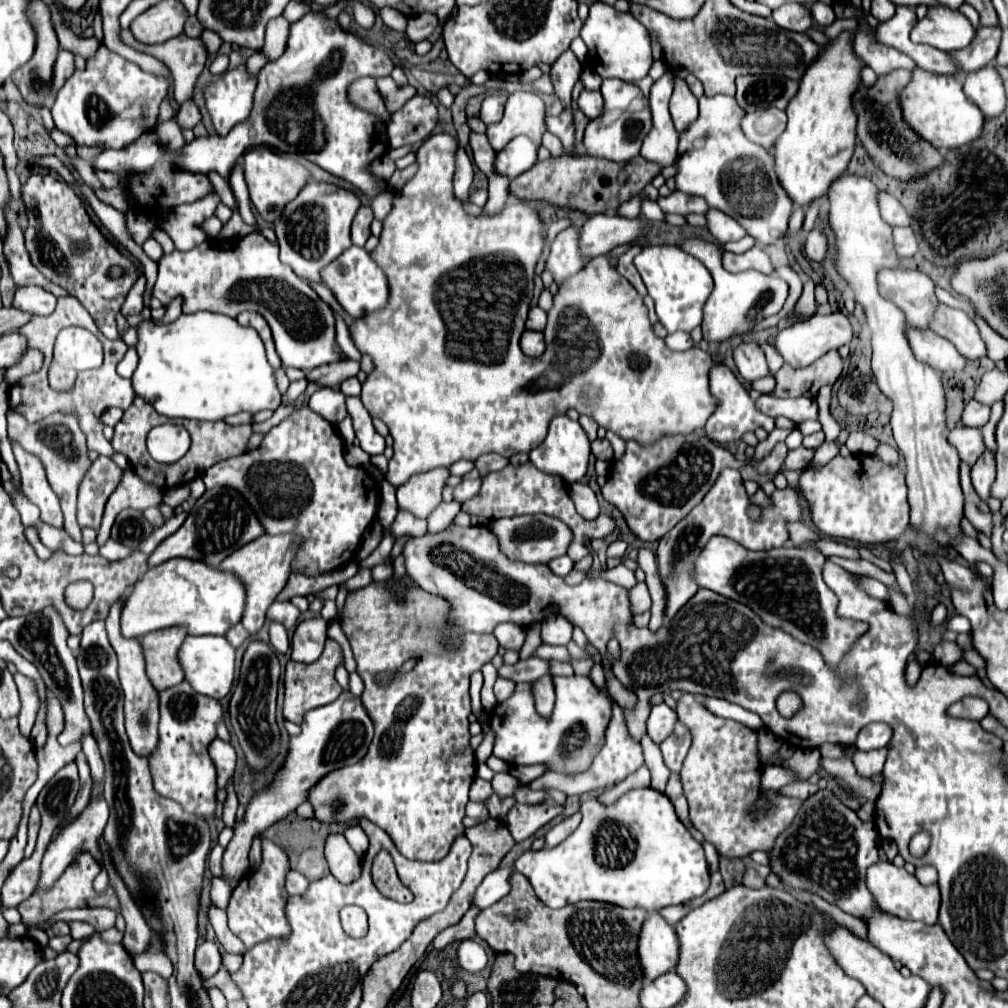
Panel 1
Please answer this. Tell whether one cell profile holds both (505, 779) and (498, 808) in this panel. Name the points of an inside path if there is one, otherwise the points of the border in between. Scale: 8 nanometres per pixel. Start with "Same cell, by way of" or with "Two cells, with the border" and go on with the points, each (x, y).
Two cells, with the border (493, 791), (495, 791), (502, 798), (513, 796)

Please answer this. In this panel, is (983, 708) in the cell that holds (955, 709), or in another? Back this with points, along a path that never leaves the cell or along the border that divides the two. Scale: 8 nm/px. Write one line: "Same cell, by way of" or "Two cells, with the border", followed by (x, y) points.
Same cell, by way of (969, 708)

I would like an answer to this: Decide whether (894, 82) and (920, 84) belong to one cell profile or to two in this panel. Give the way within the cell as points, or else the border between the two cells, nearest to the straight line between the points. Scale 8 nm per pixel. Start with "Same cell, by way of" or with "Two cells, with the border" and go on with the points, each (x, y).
Two cells, with the border (911, 71), (912, 80), (910, 80), (910, 83), (901, 91), (899, 101), (901, 101), (901, 107), (906, 122), (909, 122), (910, 126), (924, 139)

